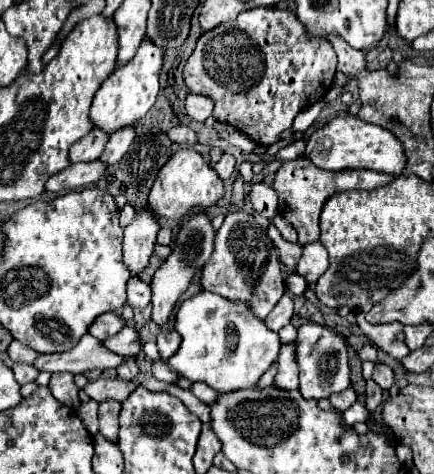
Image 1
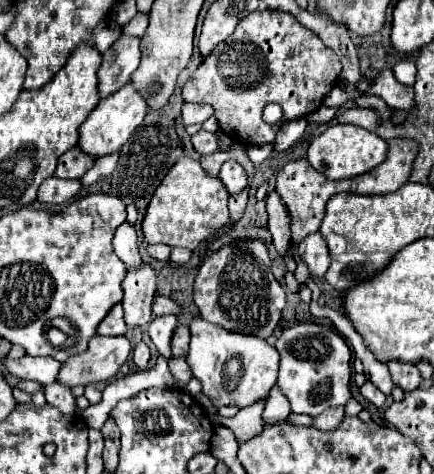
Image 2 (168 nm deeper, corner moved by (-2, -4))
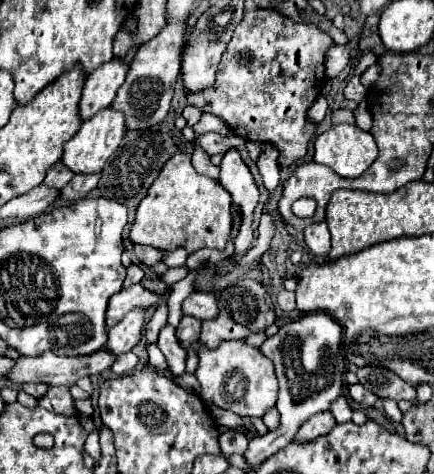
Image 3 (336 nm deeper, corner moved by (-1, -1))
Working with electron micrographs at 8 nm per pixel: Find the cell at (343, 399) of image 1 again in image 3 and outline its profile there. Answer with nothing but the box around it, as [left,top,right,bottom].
[295,412,337,442]

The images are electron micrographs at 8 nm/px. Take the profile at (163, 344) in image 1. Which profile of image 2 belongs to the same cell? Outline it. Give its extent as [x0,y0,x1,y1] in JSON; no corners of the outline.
[172,325,190,357]

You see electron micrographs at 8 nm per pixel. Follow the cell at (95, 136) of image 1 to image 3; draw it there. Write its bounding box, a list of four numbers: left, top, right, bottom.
[45,160,75,190]

